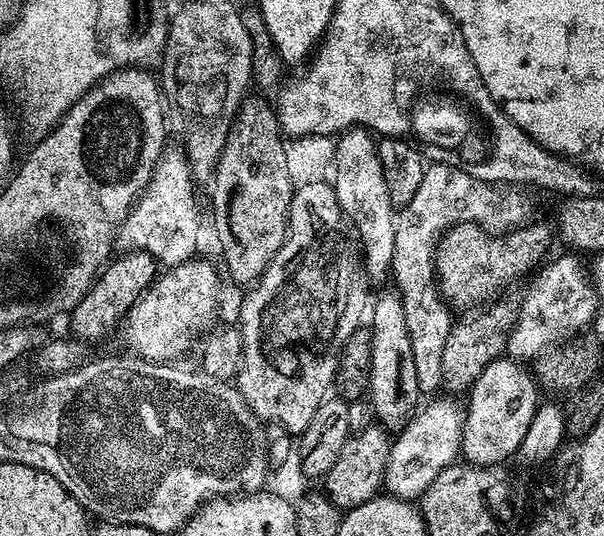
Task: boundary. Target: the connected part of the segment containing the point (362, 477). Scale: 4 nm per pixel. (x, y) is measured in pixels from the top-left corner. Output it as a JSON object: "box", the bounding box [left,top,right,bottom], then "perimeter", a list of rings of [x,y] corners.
{"box":[322,424,393,512],"perimeter":[[[373,424],[355,431],[340,446],[340,453],[322,478],[322,489],[342,512],[366,504],[366,500],[377,497],[384,485],[384,473],[390,456],[393,439],[383,425]]]}

